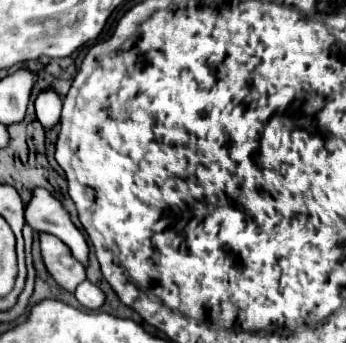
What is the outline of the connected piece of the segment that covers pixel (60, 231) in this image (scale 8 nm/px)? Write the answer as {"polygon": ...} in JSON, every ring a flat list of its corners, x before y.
{"polygon":[[40,187,34,191,30,203,26,205,26,223,38,233,56,235,60,241,64,241,70,247,72,255,84,267,88,265,88,253,90,253,88,241,76,229,62,203,46,189]]}

